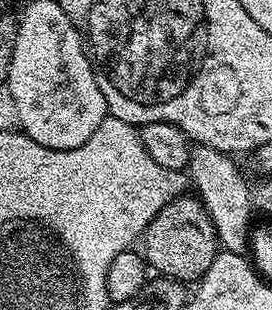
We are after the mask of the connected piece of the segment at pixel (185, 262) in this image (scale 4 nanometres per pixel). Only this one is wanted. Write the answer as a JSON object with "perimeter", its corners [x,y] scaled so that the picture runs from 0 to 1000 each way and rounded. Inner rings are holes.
{"perimeter":[[[669,629],[621,648],[614,668],[599,668],[599,681],[585,681],[570,706],[555,706],[526,755],[526,826],[544,865],[566,884],[669,913],[735,906],[805,813],[794,739],[750,655],[721,632],[695,632]]]}

